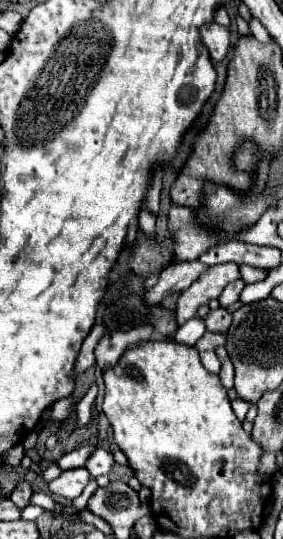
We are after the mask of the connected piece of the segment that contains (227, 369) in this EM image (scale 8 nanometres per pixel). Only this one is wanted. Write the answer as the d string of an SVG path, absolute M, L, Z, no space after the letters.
M223 346L217 348L217 356L219 356L219 360L221 360L219 378L221 378L223 386L225 386L227 390L231 390L231 388L233 388L233 364L231 364L231 360L229 360L229 356L227 356L227 350L225 350Z

